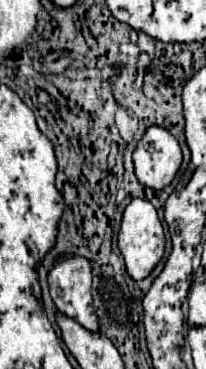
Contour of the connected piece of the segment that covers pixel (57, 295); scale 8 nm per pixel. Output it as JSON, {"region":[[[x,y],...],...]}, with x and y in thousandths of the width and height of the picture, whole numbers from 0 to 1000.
{"region":[[[383,691],[296,696],[228,745],[257,821],[422,892],[481,892],[442,821],[442,707]]]}

